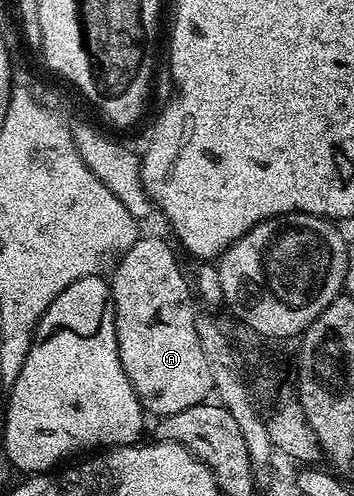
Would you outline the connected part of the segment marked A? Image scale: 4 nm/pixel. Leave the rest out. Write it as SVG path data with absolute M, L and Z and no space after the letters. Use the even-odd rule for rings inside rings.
M141 236L126 252L120 254L115 262L114 268L110 273L110 284L112 287L112 305L116 309L116 338L120 341L120 358L122 359L122 367L126 371L126 379L130 379L130 383L134 387L134 391L138 395L140 405L144 408L145 414L151 415L153 418L159 419L169 417L178 411L186 411L186 407L194 407L201 404L205 400L204 397L213 392L212 379L210 370L206 365L206 357L202 353L202 346L198 341L198 334L195 331L195 315L197 306L192 306L194 302L194 293L190 288L190 281L184 278L184 273L180 270L180 265L176 262L175 253L168 247L167 243L160 237Z

